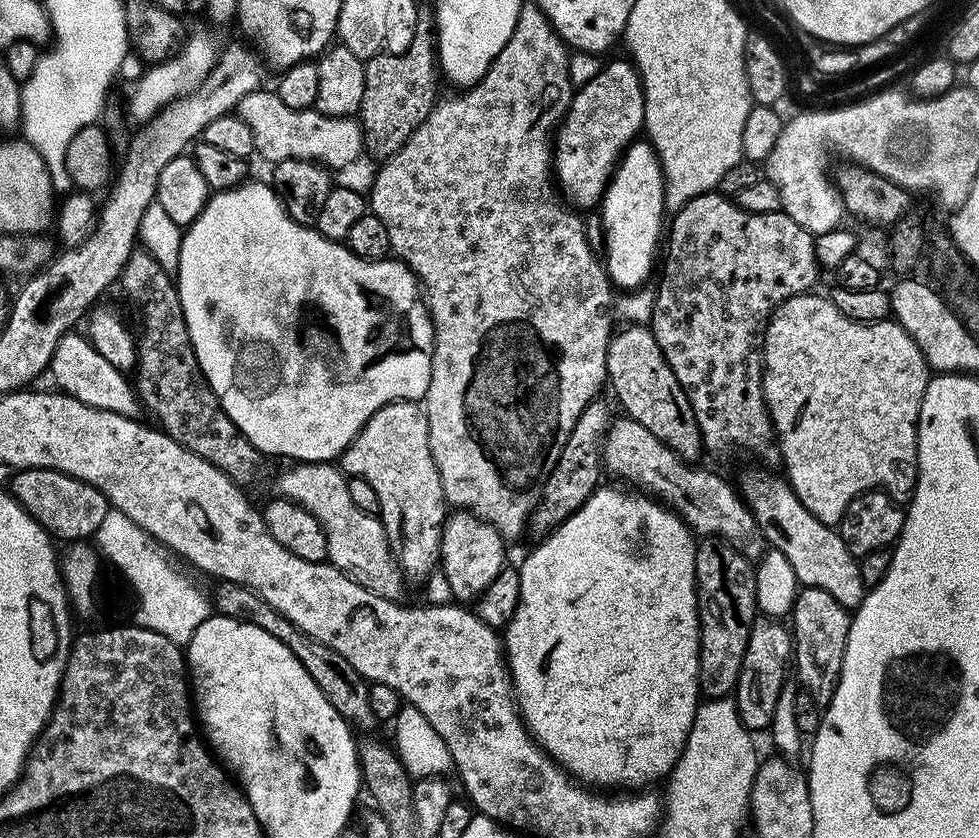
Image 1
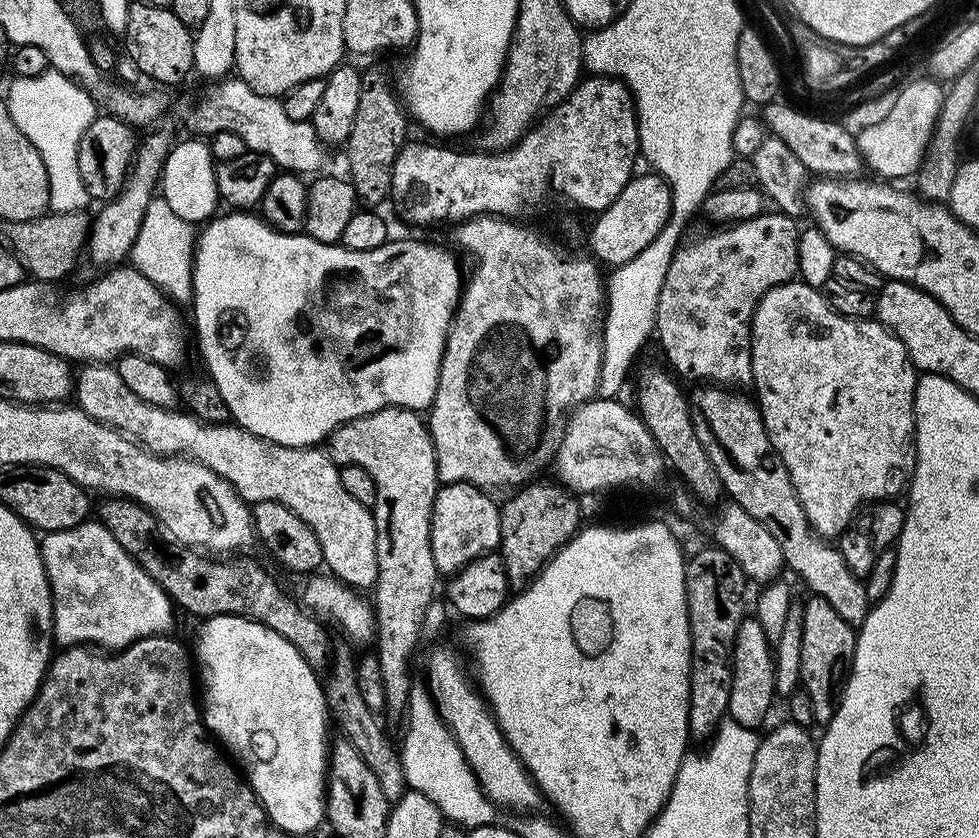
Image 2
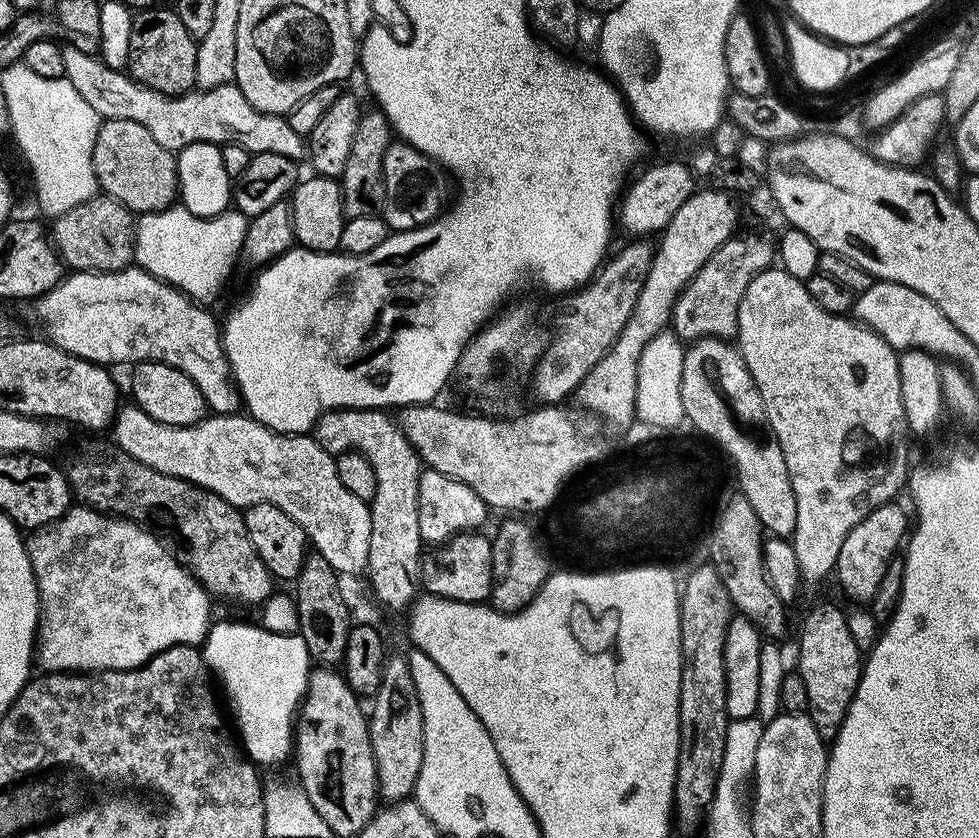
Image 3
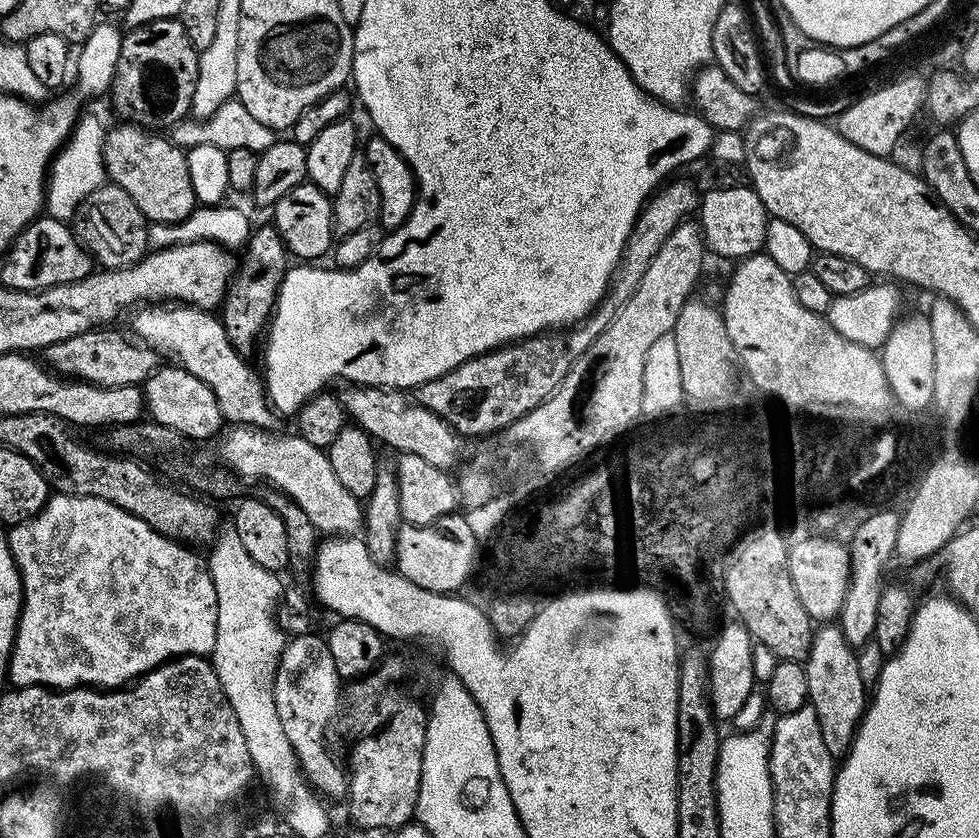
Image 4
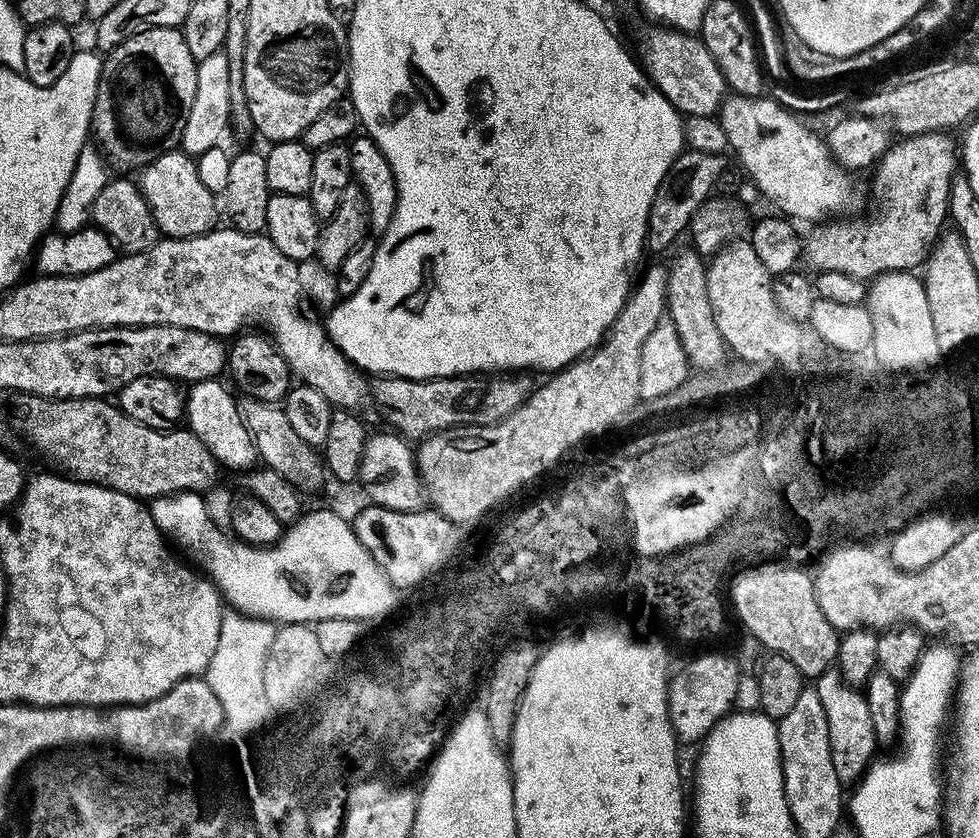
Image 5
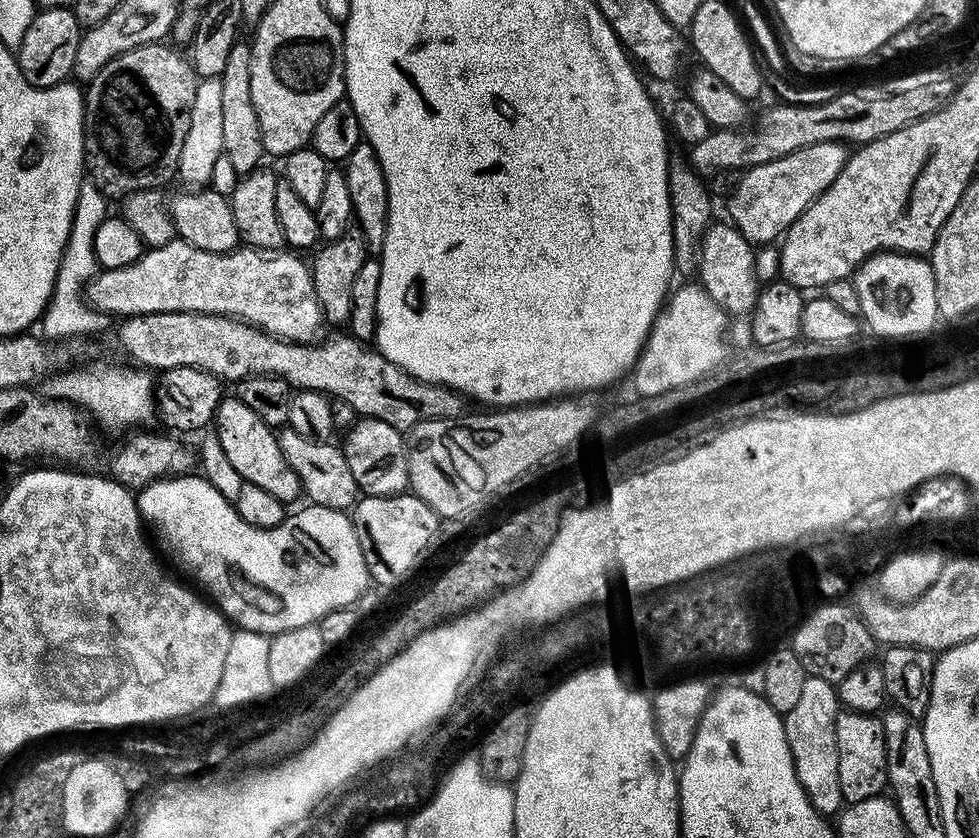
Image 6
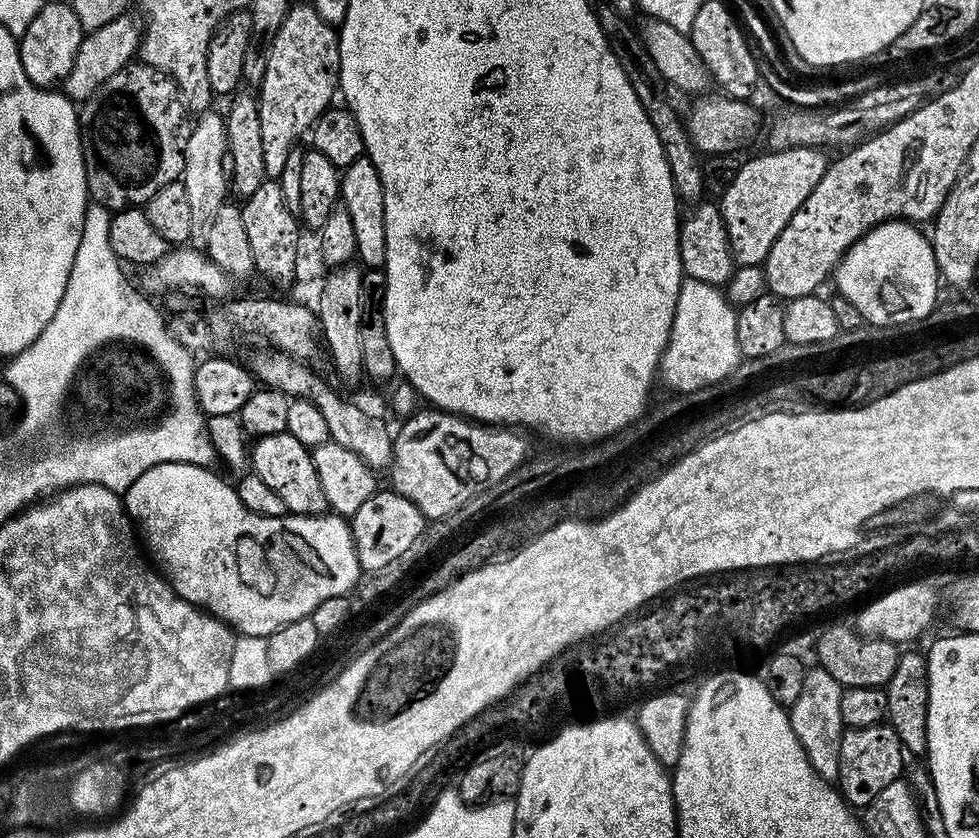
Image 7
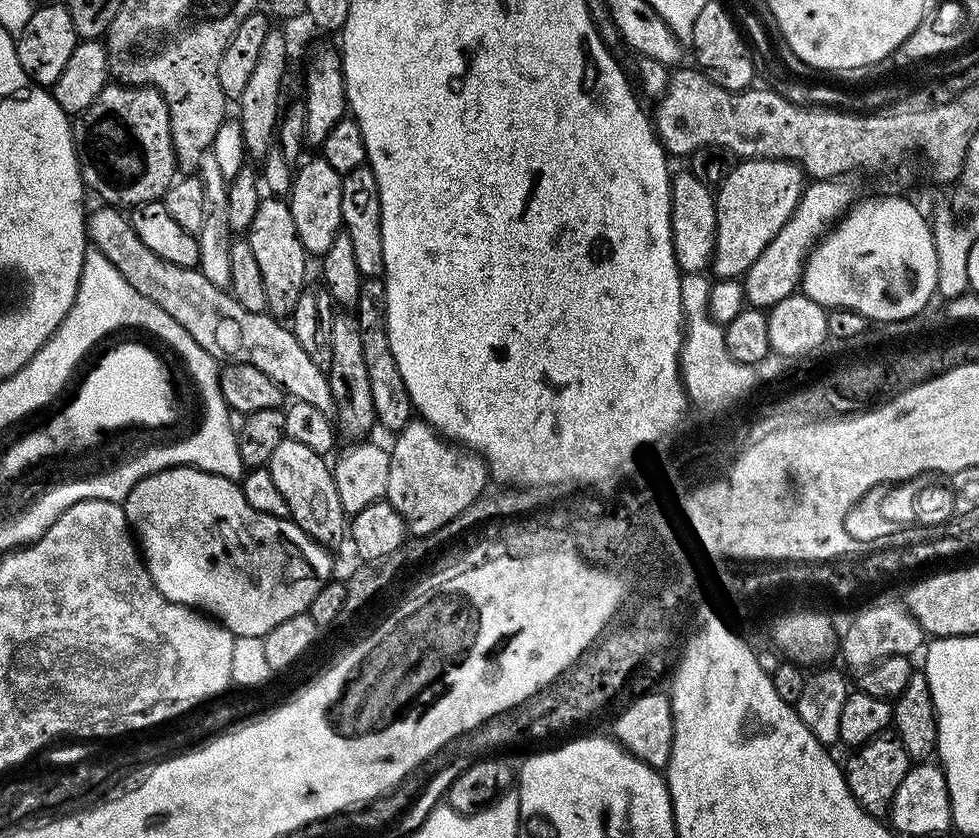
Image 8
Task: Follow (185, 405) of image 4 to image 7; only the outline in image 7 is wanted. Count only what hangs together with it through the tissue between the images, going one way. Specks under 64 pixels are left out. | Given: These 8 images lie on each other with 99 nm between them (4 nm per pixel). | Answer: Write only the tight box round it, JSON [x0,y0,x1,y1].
[250,432,329,516]

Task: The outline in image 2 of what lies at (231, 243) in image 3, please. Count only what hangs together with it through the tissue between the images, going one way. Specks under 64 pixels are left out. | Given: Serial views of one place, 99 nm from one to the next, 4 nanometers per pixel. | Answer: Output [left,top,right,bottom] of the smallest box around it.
[130,197,196,306]

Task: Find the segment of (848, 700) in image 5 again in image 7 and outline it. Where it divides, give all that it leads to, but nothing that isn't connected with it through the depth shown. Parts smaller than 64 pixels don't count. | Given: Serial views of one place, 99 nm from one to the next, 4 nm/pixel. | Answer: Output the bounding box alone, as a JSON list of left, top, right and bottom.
[838,723,906,809]

